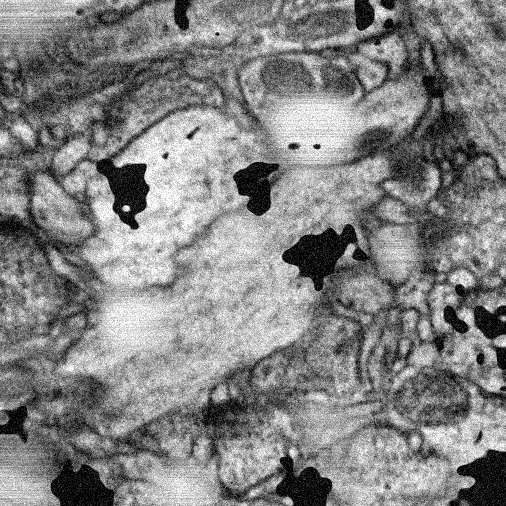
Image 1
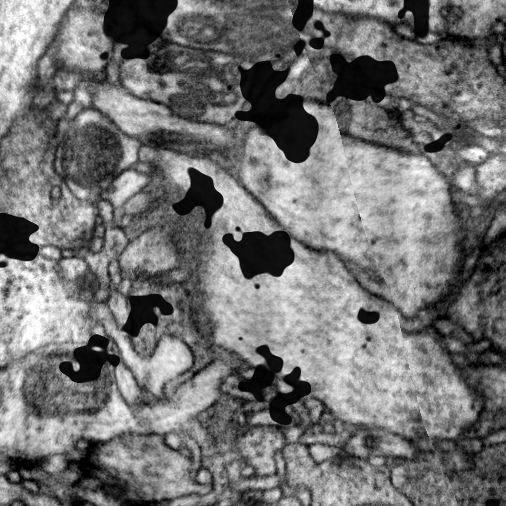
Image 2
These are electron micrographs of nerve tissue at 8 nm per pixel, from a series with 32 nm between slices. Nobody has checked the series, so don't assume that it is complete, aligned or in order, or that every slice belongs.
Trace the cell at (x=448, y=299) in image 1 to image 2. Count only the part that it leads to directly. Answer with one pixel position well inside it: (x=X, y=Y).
(x=71, y=268)

